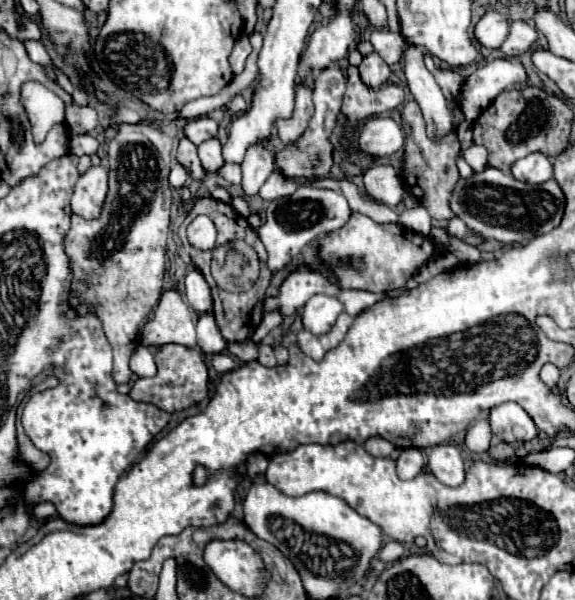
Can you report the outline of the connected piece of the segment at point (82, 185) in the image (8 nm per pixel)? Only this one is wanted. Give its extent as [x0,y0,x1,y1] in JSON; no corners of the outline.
[71,165,107,219]

